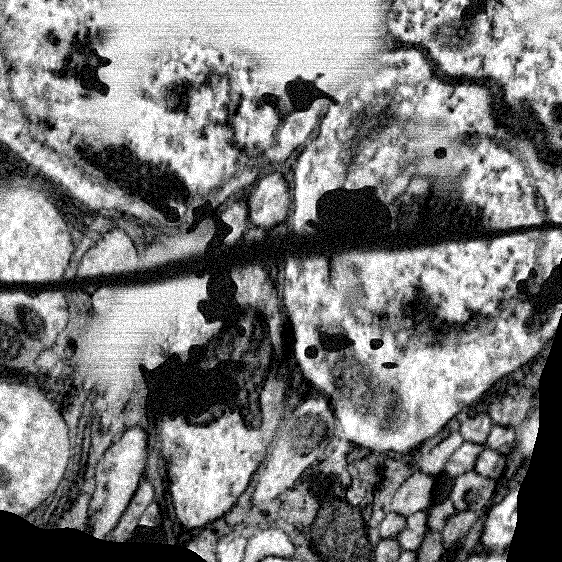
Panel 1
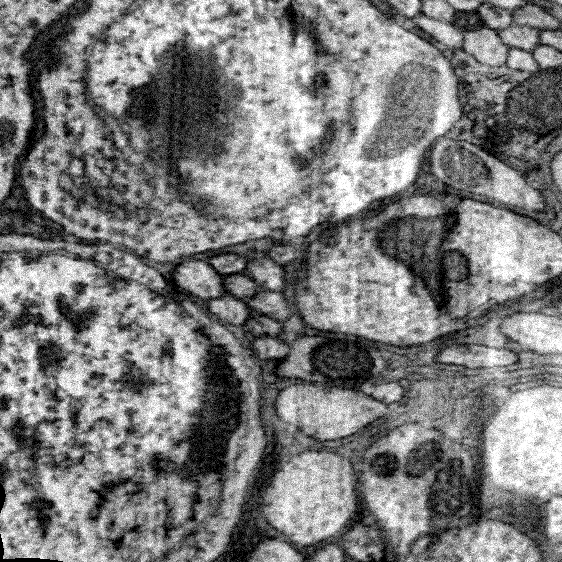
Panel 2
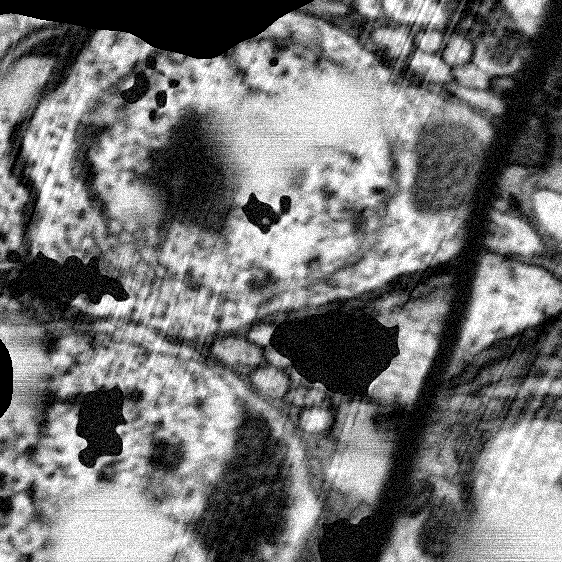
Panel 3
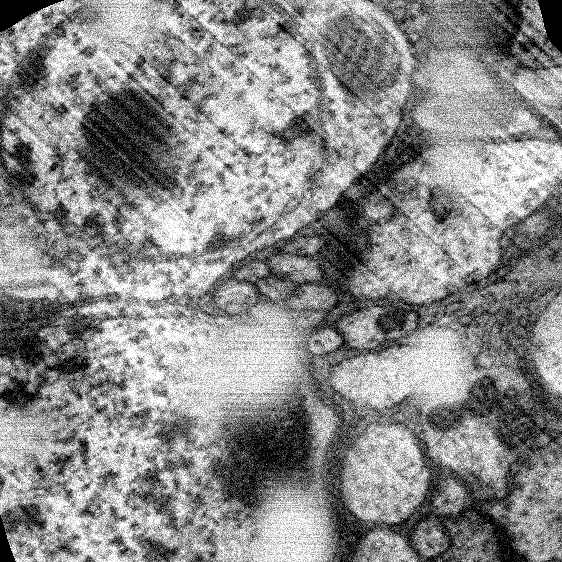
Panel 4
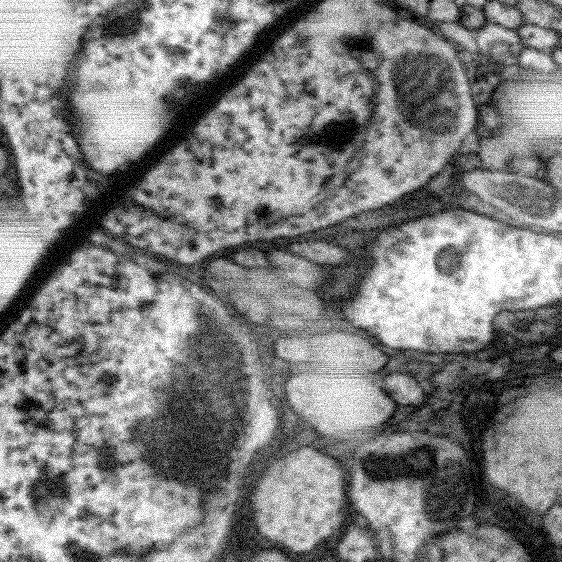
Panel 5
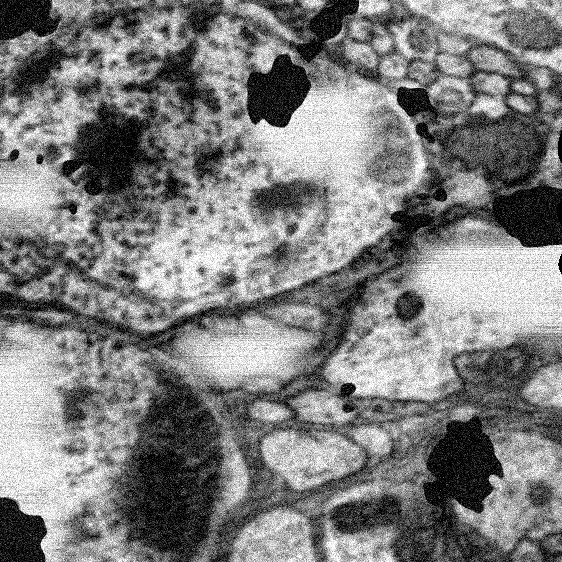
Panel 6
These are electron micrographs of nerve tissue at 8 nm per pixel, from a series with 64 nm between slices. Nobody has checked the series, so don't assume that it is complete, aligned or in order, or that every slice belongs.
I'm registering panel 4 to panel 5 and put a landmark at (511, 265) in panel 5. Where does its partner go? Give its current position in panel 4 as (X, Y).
(500, 183)

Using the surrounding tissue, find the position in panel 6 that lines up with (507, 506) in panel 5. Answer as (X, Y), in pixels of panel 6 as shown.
(476, 543)

